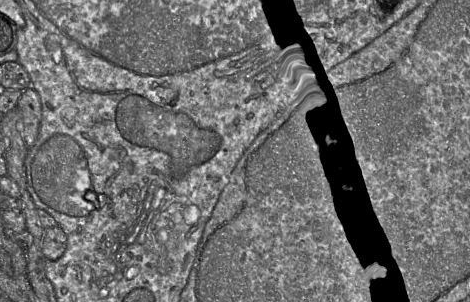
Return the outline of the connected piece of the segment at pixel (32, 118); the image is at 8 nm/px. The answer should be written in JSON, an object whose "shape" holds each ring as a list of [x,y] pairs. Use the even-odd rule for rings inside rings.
{"shape":[[[27,87],[21,92],[16,108],[19,110],[23,122],[22,138],[27,148],[34,145],[42,118],[41,101],[38,92]]]}

